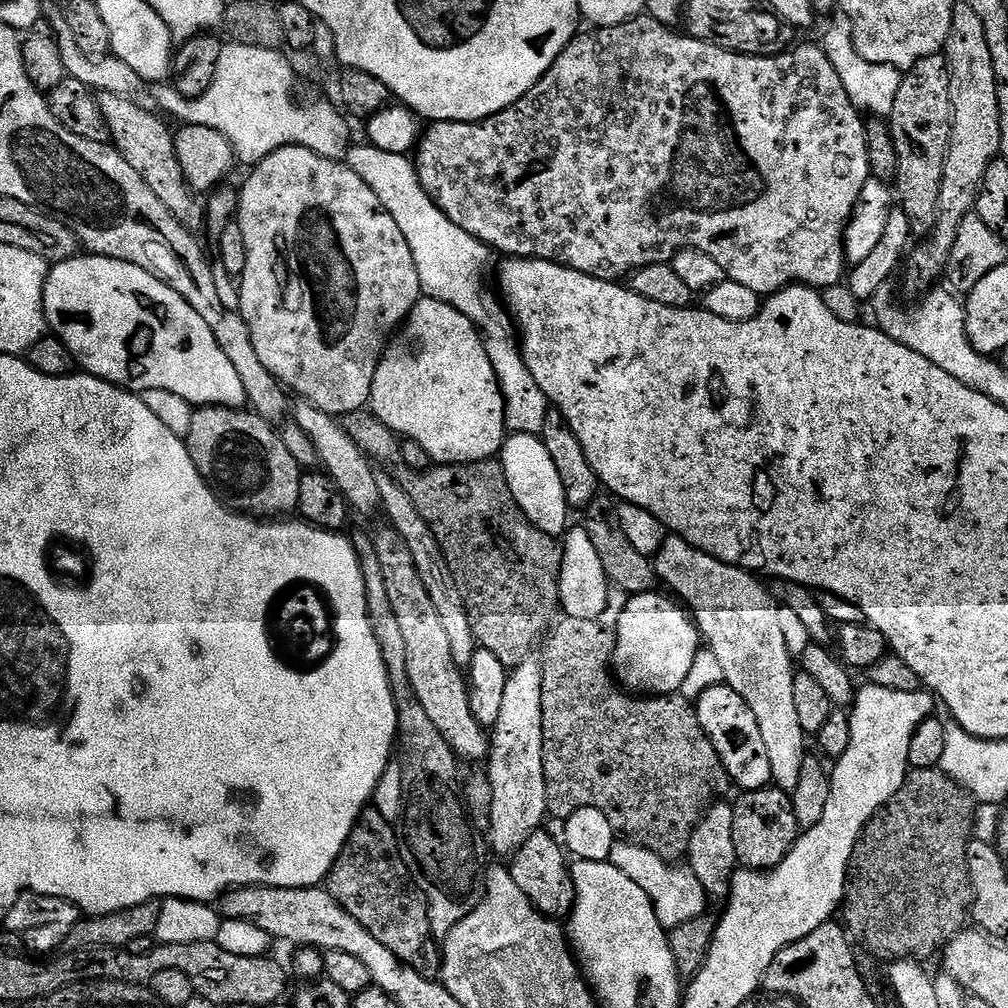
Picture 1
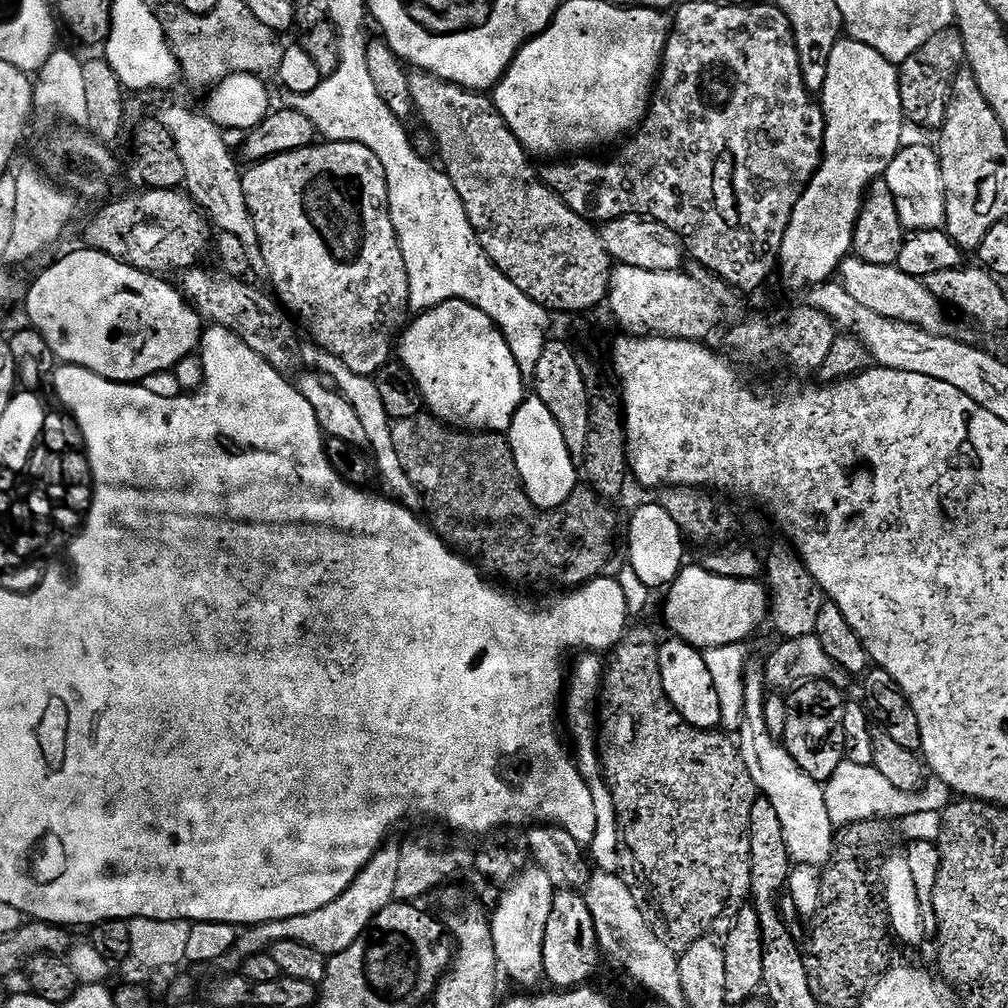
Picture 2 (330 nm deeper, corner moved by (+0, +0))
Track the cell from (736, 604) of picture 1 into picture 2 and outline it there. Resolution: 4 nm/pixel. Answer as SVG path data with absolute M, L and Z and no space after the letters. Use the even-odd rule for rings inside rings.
M749 671L744 678L744 714L738 725L738 743L740 753L746 762L746 770L750 770L750 778L754 778L759 795L763 799L774 802L774 811L778 814L778 819L782 822L782 834L788 843L788 855L796 862L811 862L817 866L824 866L833 859L834 856L834 826L830 822L830 814L826 814L826 798L821 781L810 778L794 762L794 758L788 753L779 739L772 737L772 732L768 729L769 713L765 712L764 704L766 699L766 681L763 671Z

